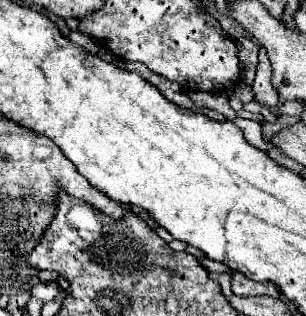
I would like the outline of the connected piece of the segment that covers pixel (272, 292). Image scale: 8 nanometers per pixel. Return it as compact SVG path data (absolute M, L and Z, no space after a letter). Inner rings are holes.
M234 273L232 277L232 291L242 295L242 297L254 297L254 295L270 295L270 297L278 297L280 291L276 289L276 285L272 285L272 281L252 281L248 277L244 277L244 273Z

